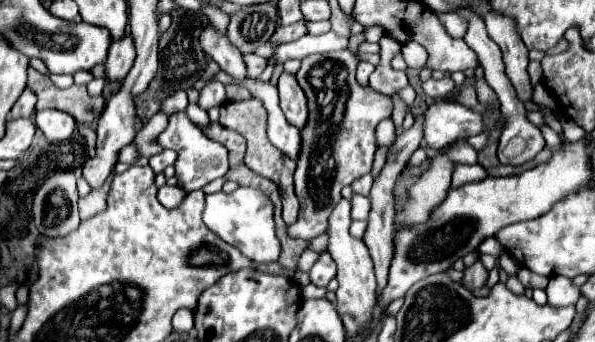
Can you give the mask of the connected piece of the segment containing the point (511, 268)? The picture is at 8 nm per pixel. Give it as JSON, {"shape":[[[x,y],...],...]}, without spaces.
{"shape":[[[504,252],[500,258],[498,258],[498,262],[500,262],[500,266],[506,270],[506,274],[510,276],[510,274],[516,274],[518,272],[518,268],[520,268],[520,264],[508,254],[508,252]]]}

